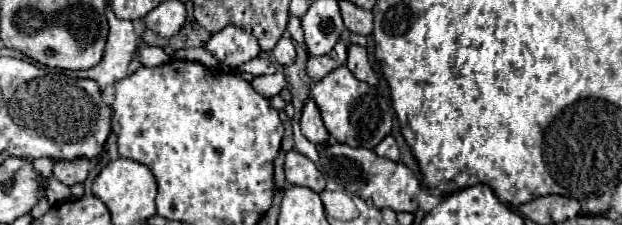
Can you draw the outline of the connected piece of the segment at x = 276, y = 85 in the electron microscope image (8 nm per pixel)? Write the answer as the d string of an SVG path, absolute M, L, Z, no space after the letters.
M276 72L276 74L270 74L270 76L256 76L250 84L262 96L272 98L272 96L280 94L280 90L286 86L286 80L284 80L284 74L282 72Z

